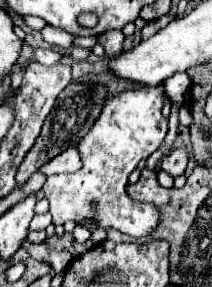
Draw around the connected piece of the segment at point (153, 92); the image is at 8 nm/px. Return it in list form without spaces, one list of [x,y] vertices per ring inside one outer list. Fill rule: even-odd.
[[[164,83],[124,89],[106,101],[102,117],[98,117],[94,127],[78,143],[82,169],[68,175],[52,175],[44,185],[54,225],[64,225],[66,221],[78,223],[86,217],[94,217],[100,227],[114,227],[130,237],[146,237],[156,229],[160,221],[158,211],[148,203],[134,203],[126,195],[126,181],[128,175],[136,169],[138,161],[146,159],[162,145],[162,139],[168,131],[168,121],[162,115],[166,101],[168,95],[164,91]],[[92,201],[98,201],[96,213],[90,209]]]

